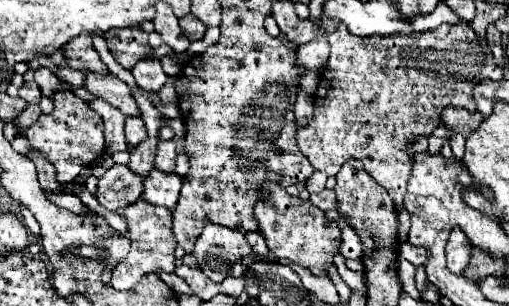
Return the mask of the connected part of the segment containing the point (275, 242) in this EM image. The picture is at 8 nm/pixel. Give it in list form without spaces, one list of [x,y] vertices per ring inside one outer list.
[[[266,183],[264,201],[258,201],[254,211],[258,229],[276,259],[288,259],[310,269],[312,275],[324,275],[324,269],[332,263],[332,257],[340,247],[340,229],[336,223],[324,223],[324,211],[314,207],[310,201],[290,197],[278,183]]]

